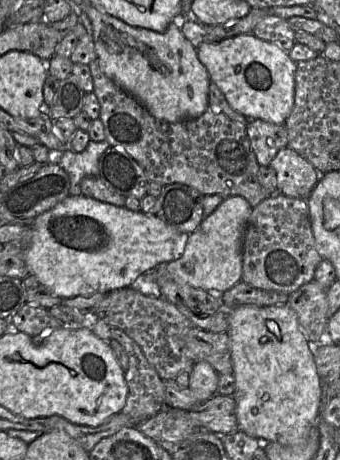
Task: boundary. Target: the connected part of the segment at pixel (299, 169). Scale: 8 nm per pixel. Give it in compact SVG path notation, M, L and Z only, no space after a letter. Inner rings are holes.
M288 147L277 152L269 167L276 172L278 193L291 198L307 199L321 176L306 159Z

